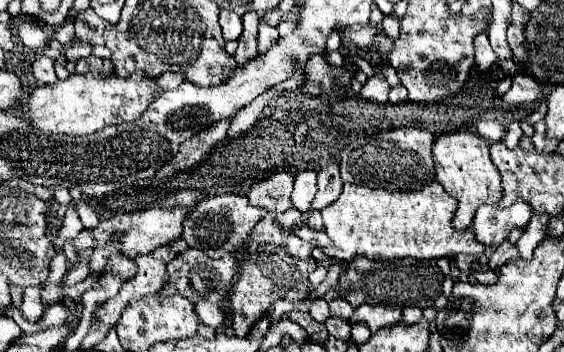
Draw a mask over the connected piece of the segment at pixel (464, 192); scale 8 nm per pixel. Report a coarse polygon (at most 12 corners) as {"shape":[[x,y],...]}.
{"shape":[[474,132],[434,140],[434,176],[458,200],[468,230],[484,202],[500,202],[500,172]]}

